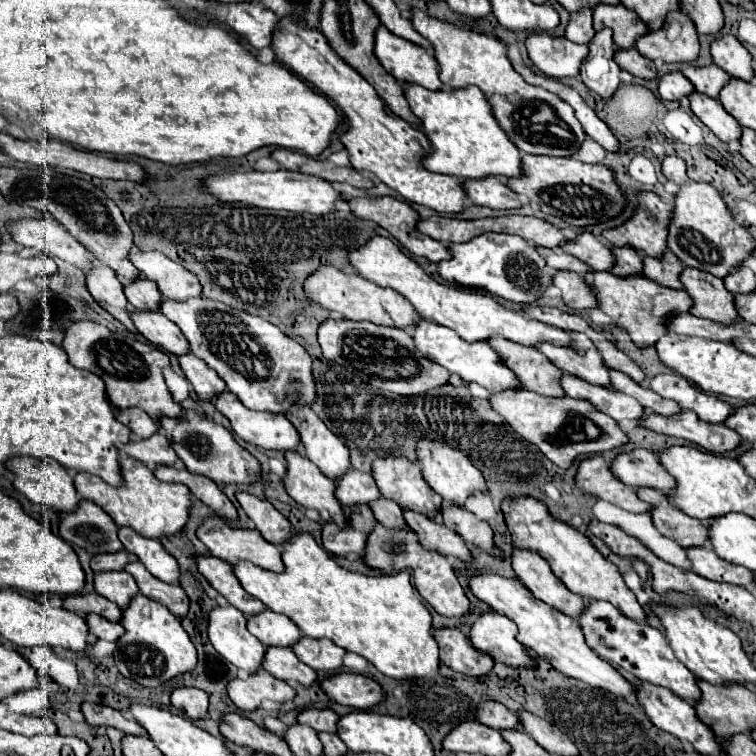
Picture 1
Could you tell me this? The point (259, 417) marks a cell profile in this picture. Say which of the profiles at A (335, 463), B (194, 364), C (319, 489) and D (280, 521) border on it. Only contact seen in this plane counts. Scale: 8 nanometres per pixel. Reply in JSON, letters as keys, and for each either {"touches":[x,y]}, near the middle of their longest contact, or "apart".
{"A":{"touches":[295,430]},"B":{"touches":[217,393]},"C":{"touches":[291,450]},"D":"apart"}

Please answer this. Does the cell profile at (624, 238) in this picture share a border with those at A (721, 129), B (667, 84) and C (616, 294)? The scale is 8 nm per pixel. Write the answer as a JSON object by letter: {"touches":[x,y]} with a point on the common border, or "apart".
{"A":"apart","B":"apart","C":"apart"}

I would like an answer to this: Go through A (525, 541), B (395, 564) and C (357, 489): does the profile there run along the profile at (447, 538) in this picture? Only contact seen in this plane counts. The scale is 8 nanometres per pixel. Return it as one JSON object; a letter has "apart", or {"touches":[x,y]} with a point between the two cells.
{"A":"apart","B":{"touches":[425,547]},"C":"apart"}

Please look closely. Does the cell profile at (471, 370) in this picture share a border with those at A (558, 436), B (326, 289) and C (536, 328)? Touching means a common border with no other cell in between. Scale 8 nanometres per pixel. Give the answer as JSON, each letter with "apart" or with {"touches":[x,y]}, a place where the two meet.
{"A":{"touches":[506,391]},"B":{"touches":[415,324]},"C":{"touches":[454,331]}}

